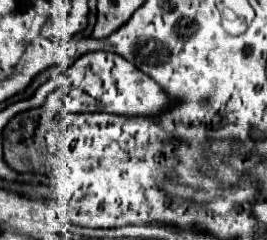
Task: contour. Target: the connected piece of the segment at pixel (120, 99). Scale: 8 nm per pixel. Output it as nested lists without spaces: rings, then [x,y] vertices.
[[[92,51],[76,59],[66,77],[70,79],[70,95],[62,98],[68,111],[106,111],[118,115],[156,115],[168,107],[168,95],[136,65],[110,51]]]

